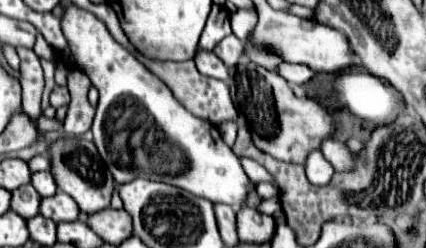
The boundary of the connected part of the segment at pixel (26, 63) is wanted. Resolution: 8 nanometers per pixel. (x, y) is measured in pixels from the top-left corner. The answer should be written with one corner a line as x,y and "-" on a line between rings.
19,46
17,54
21,58
21,86
23,86
23,112
37,120
41,116
41,94
43,94
43,70
41,60
29,48

